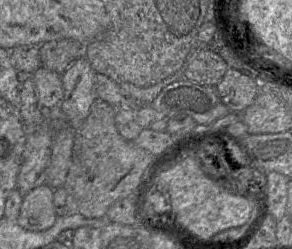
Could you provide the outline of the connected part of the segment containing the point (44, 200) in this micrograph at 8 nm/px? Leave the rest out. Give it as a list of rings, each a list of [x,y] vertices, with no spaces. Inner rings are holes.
[[[43,184],[25,194],[17,223],[22,228],[34,232],[51,228],[58,217],[54,208],[53,193],[53,188]]]

